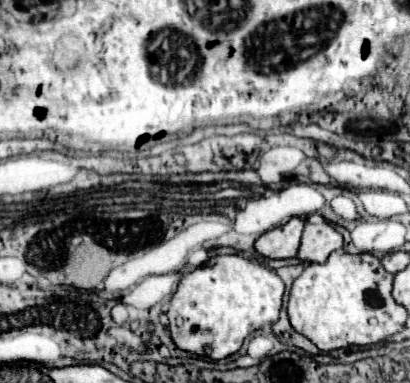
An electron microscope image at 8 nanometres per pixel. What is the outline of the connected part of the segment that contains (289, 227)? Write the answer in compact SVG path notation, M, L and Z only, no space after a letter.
M290 218L288 224L264 232L256 240L256 252L264 258L294 258L300 248L304 218Z

